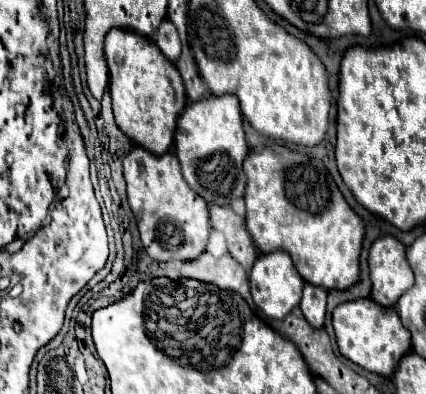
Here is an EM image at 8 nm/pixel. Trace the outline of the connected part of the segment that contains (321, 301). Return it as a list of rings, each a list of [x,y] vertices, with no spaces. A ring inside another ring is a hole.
[[[305,284],[303,286],[303,298],[301,298],[301,312],[307,318],[307,322],[313,328],[321,328],[323,326],[323,318],[325,318],[325,302],[327,302],[327,290],[321,286],[313,286],[313,284]]]

